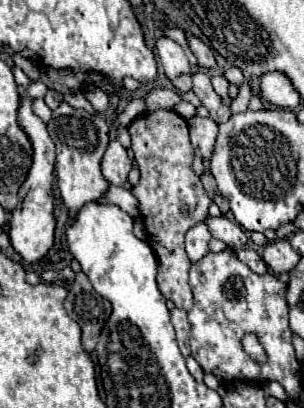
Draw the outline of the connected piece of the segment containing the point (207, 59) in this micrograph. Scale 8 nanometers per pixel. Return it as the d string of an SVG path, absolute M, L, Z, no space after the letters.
M184 32L186 34L186 40L188 40L188 46L190 46L190 50L194 52L194 56L198 58L198 64L200 64L200 68L208 68L208 70L212 70L212 68L216 68L216 60L214 60L214 54L212 54L212 50L200 40L200 38L196 38L196 36L190 36L190 32Z

